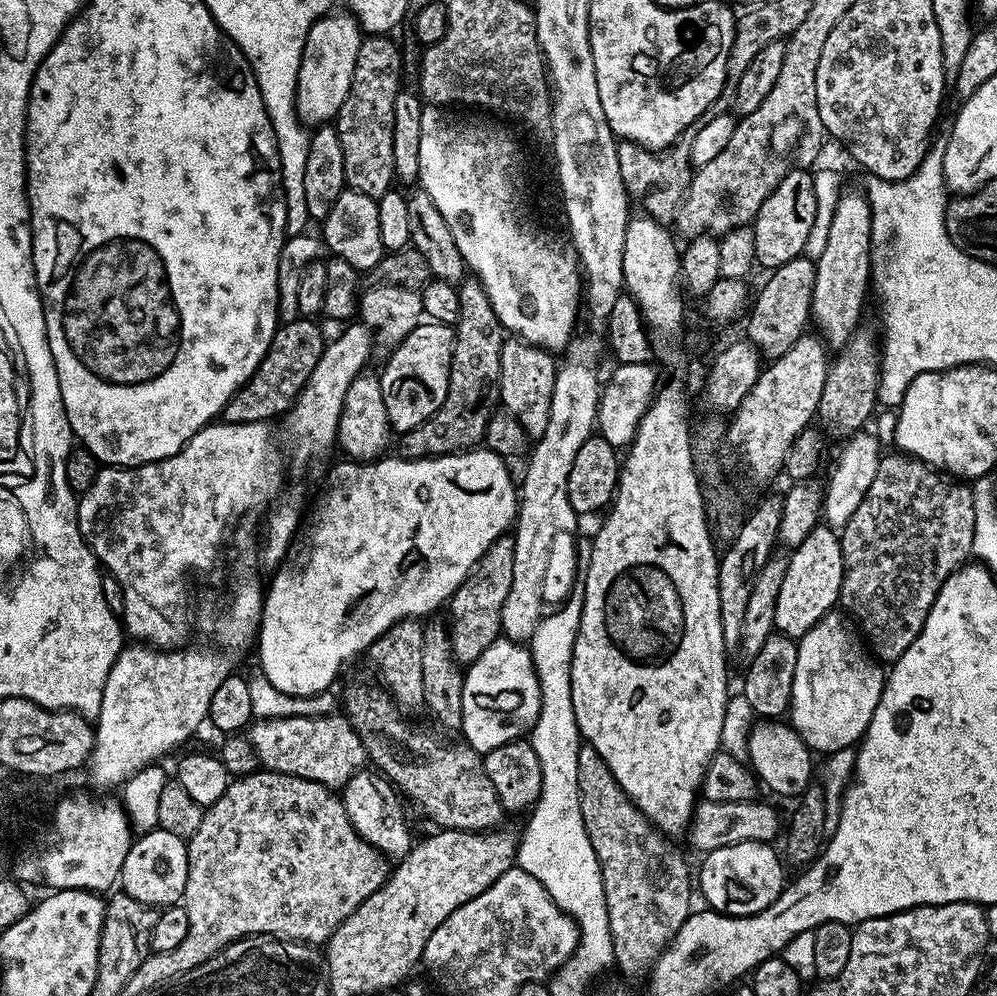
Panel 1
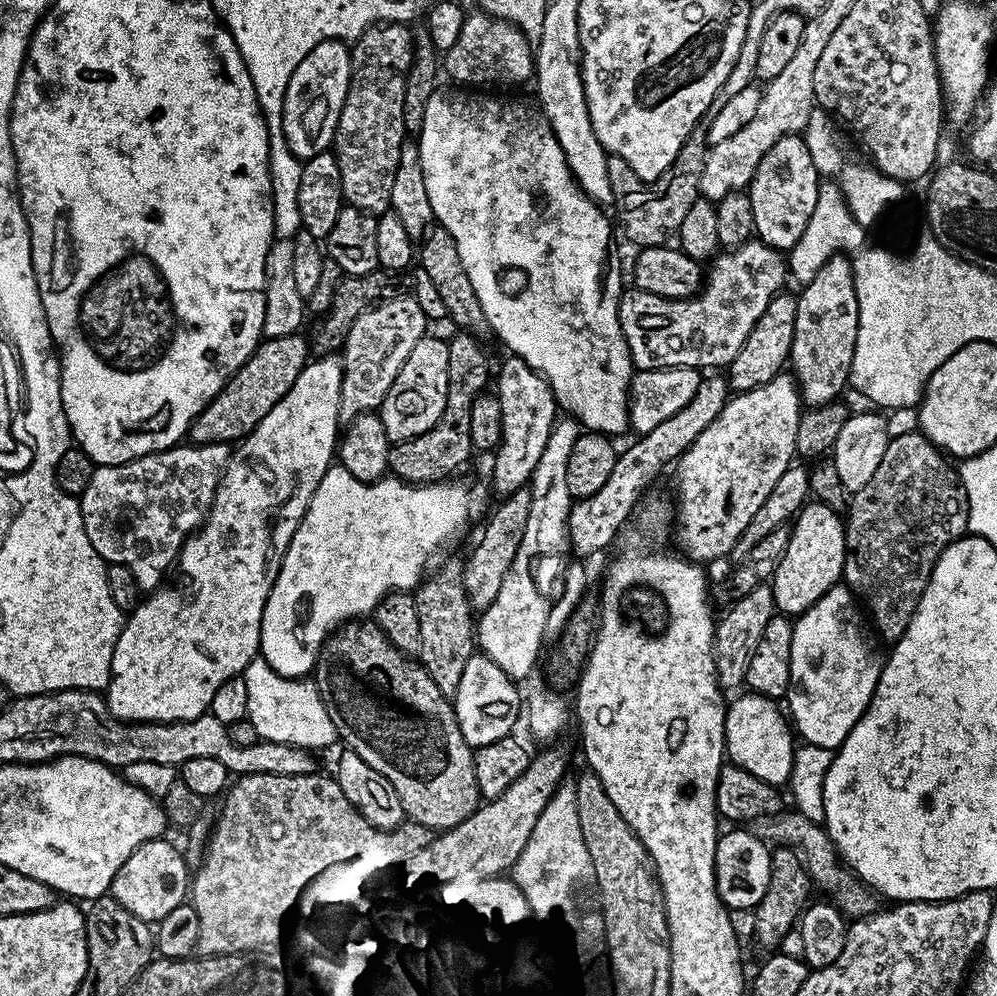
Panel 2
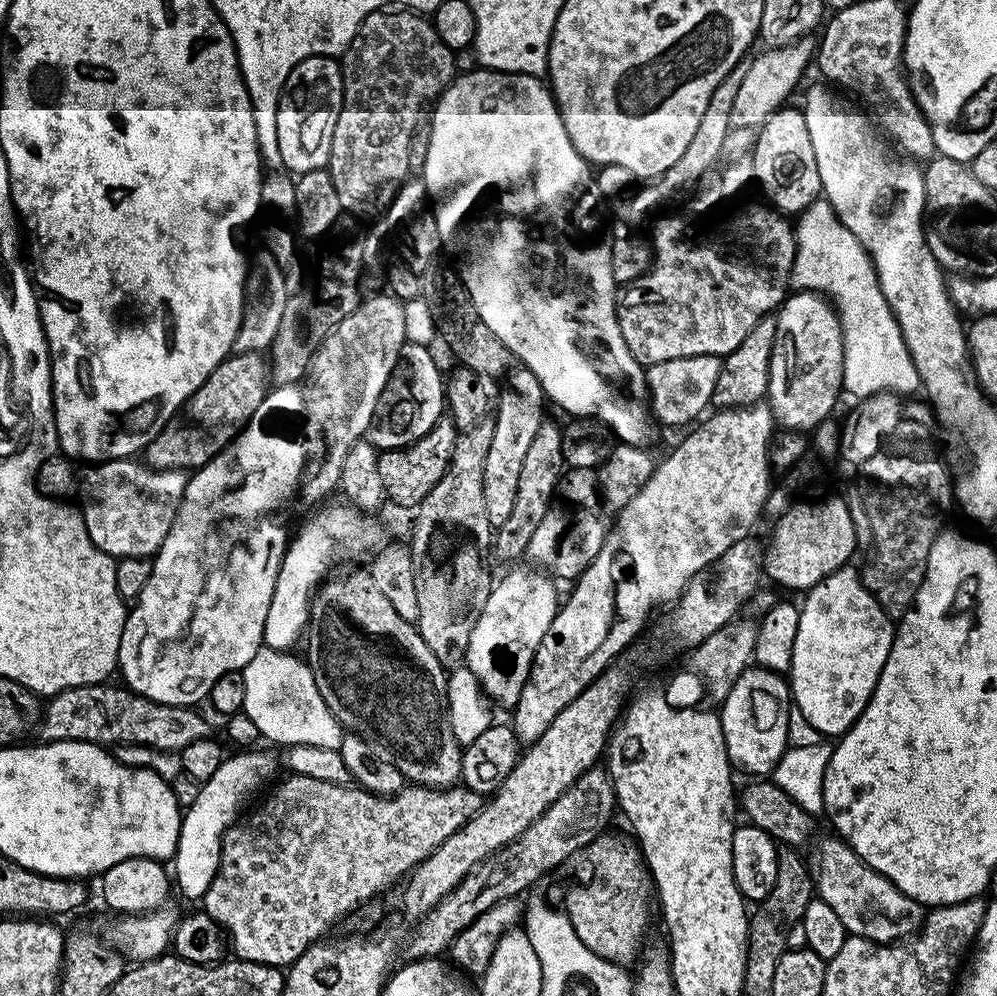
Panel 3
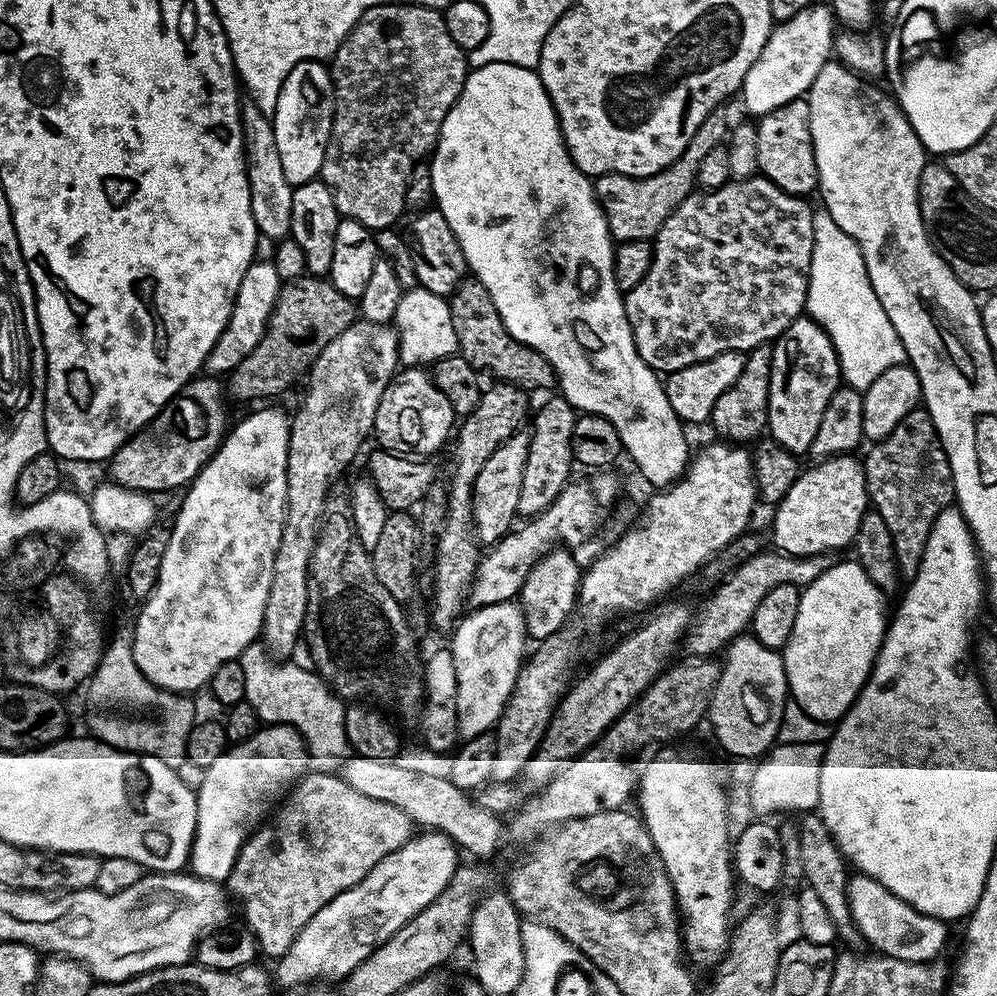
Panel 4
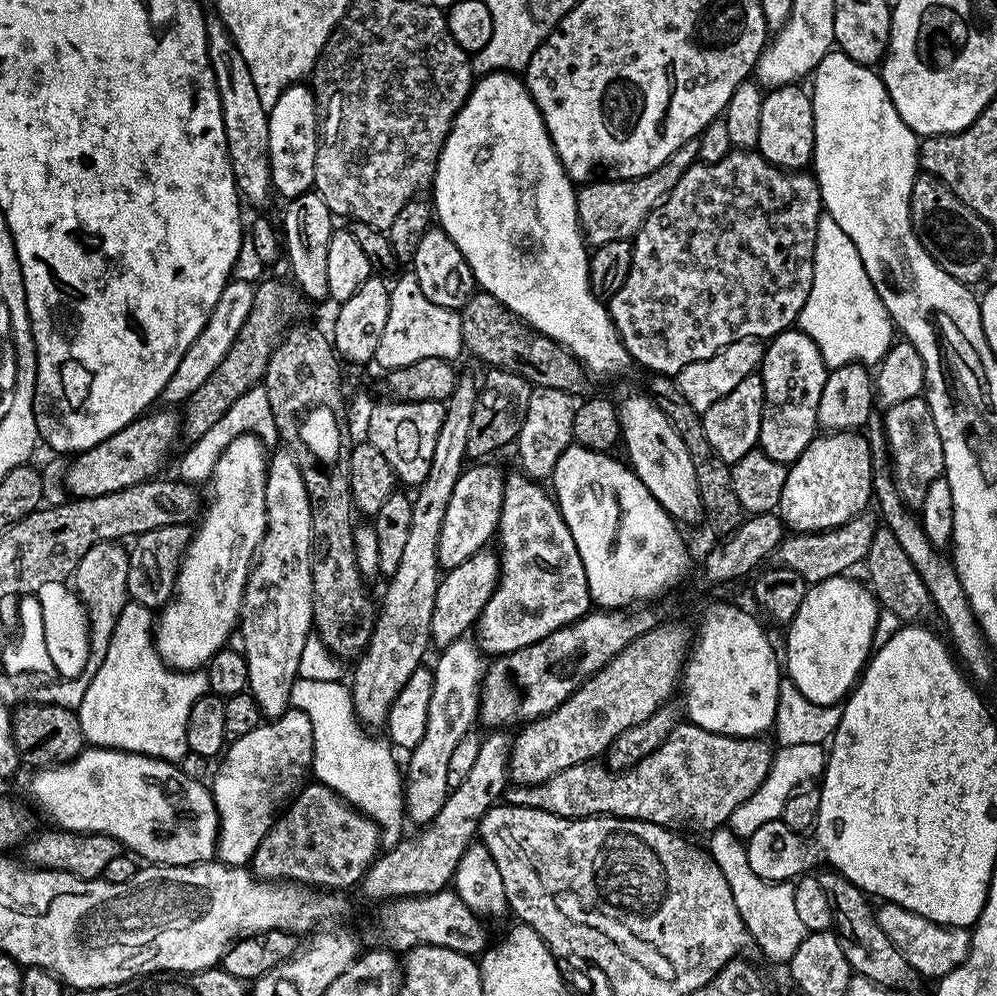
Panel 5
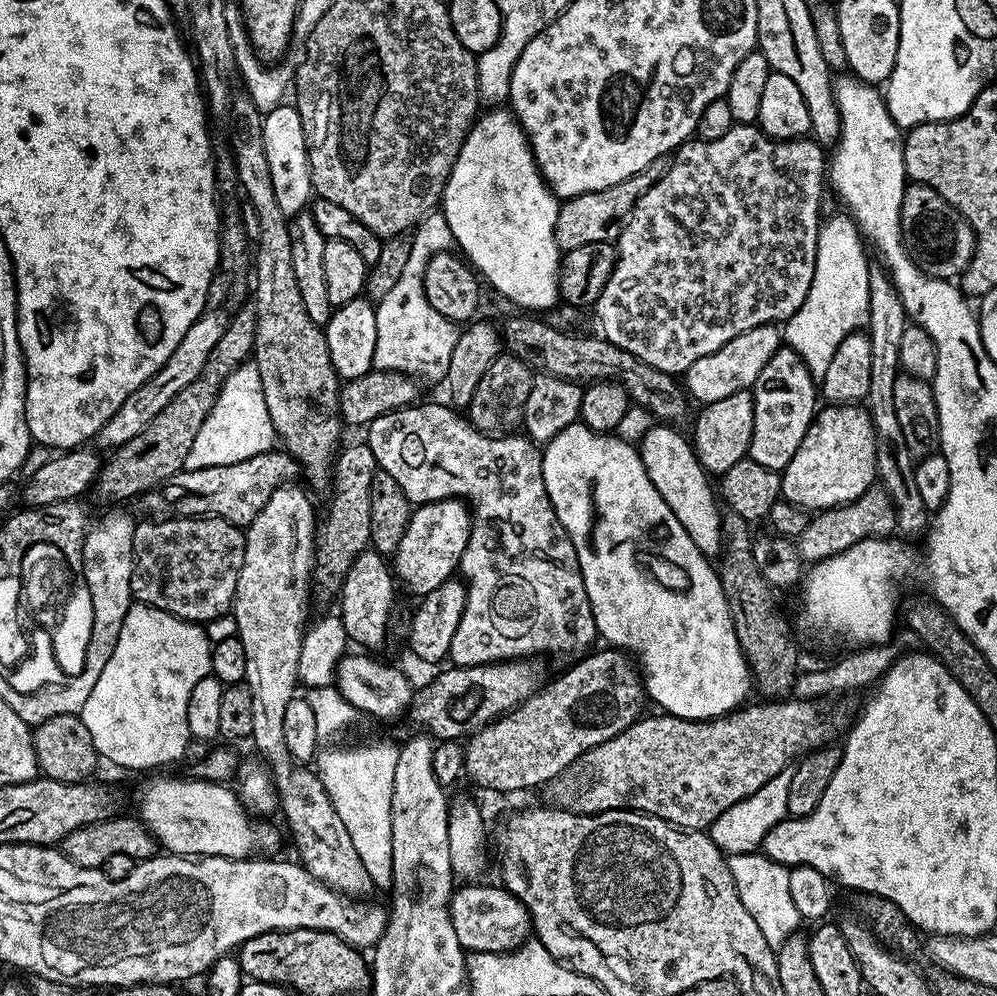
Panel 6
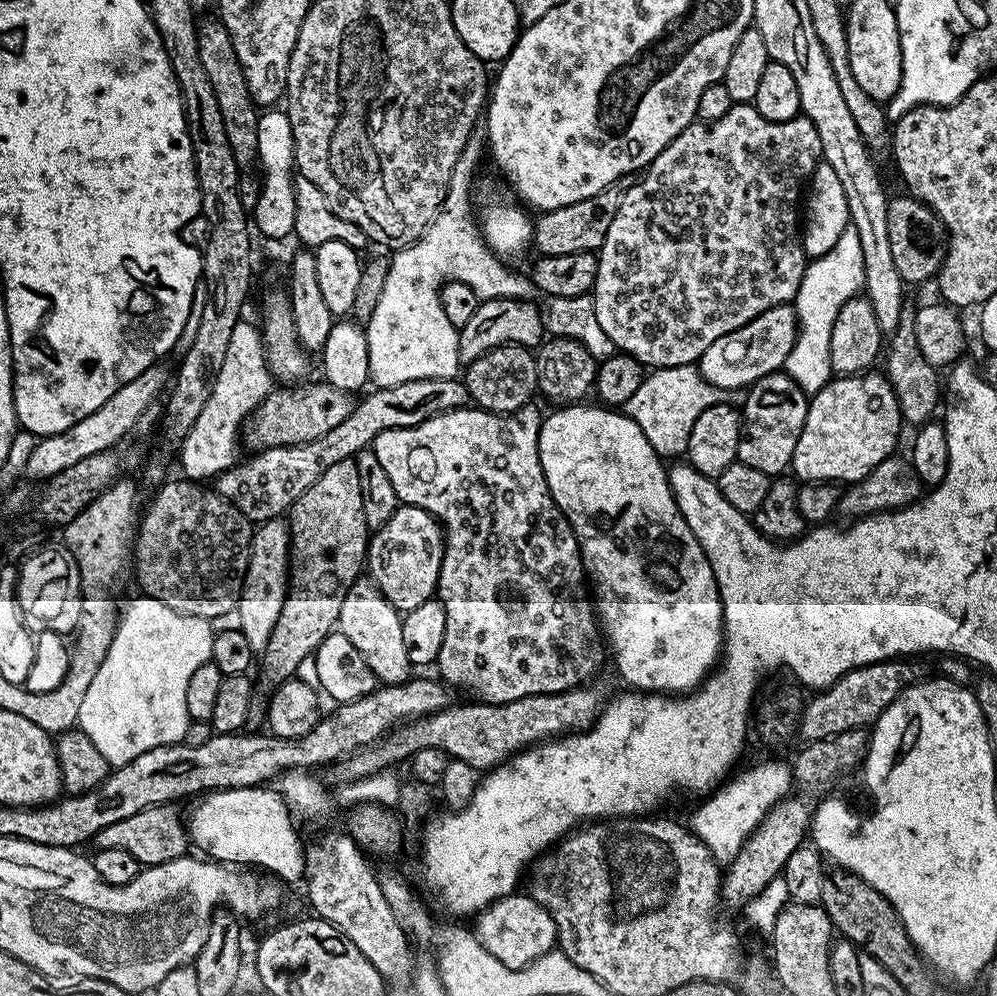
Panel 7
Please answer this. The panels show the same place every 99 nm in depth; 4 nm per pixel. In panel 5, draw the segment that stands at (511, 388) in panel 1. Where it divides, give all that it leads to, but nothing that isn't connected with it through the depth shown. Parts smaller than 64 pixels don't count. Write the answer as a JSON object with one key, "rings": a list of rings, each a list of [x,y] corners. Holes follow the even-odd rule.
{"rings":[[[476,462],[473,466],[465,467],[461,472],[458,482],[454,482],[454,494],[450,494],[450,502],[446,506],[446,518],[442,522],[442,534],[438,538],[438,558],[440,559],[441,569],[447,570],[466,562],[478,551],[485,547],[488,539],[497,535],[500,527],[500,511],[504,501],[504,481],[506,472],[494,465],[492,462]]]}

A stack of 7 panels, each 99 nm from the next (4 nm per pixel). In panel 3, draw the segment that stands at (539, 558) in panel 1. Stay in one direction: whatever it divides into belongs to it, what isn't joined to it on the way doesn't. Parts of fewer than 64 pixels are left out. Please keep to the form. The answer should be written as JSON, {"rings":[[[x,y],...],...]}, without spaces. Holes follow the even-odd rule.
{"rings":[[[516,568],[493,585],[471,631],[465,656],[465,665],[476,675],[485,695],[493,701],[499,700],[506,708],[516,706],[538,644],[560,605],[557,583],[549,575],[530,570]]]}

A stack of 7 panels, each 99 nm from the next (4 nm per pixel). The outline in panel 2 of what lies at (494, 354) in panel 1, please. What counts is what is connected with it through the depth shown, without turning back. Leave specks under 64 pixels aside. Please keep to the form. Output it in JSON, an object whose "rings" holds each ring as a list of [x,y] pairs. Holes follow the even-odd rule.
{"rings":[[[457,331],[455,335],[456,337],[448,340],[448,397],[438,422],[434,422],[434,426],[430,426],[430,430],[426,430],[414,438],[395,441],[388,449],[388,472],[404,481],[405,484],[435,484],[449,479],[455,468],[462,467],[471,456],[474,456],[474,449],[470,442],[470,406],[474,406],[477,398],[487,389],[484,388],[487,384],[489,387],[488,356],[484,353],[483,346],[480,345],[483,343],[472,333]]]}

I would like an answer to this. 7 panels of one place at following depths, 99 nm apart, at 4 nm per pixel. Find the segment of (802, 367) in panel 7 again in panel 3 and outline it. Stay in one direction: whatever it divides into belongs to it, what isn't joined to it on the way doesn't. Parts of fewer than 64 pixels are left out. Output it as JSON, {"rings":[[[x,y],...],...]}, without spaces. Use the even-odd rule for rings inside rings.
{"rings":[[[818,198],[798,216],[798,284],[801,289],[819,292],[830,298],[844,327],[844,386],[843,391],[855,398],[873,396],[879,392],[905,394],[921,387],[919,370],[912,360],[900,323],[880,289],[876,268],[868,252],[843,222],[836,217],[832,205]]]}

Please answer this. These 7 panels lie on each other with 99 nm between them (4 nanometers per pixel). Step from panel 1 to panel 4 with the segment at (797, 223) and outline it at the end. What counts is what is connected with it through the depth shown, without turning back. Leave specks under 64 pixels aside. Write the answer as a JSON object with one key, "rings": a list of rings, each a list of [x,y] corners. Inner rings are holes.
{"rings":[[[799,98],[786,102],[785,105],[778,106],[778,110],[759,117],[756,124],[756,141],[758,169],[763,175],[797,196],[807,197],[808,192],[817,191],[818,177],[812,135],[808,129],[807,99]]]}

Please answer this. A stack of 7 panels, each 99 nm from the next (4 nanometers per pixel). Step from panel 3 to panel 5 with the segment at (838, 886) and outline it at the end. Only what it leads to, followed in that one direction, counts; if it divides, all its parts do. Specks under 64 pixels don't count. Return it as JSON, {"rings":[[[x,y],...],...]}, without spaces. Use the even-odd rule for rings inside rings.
{"rings":[[[881,903],[876,908],[876,921],[882,926],[882,934],[898,946],[902,958],[914,966],[921,977],[939,978],[950,974],[958,965],[968,959],[972,948],[972,932],[968,928],[950,928],[947,924],[935,924],[930,918],[922,918],[922,914],[914,914],[897,904]]]}

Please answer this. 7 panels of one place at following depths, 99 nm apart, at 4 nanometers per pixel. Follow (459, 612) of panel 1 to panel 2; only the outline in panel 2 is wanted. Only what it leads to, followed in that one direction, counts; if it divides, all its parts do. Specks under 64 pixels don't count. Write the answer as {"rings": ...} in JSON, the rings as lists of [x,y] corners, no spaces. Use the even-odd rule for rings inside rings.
{"rings":[[[527,487],[511,492],[499,501],[500,505],[493,510],[492,517],[490,512],[487,519],[483,521],[484,533],[481,534],[480,541],[473,546],[472,553],[464,560],[464,585],[473,609],[488,608],[498,596],[506,572],[514,561],[518,546],[521,545],[522,534],[525,533],[526,522],[529,520],[531,498],[531,491]]]}

